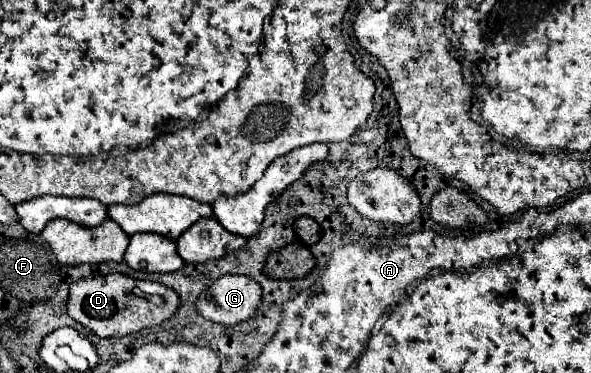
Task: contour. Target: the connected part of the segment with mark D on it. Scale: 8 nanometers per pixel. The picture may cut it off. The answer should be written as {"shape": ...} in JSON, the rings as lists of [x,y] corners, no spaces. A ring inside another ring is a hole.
{"shape":[[[106,274],[106,276],[92,276],[84,278],[80,282],[74,282],[70,288],[70,298],[68,298],[68,314],[80,322],[82,326],[90,328],[96,336],[100,338],[112,338],[112,336],[126,336],[144,328],[158,326],[174,316],[174,312],[180,308],[180,298],[178,294],[158,282],[144,282],[144,280],[134,280],[124,274]],[[134,288],[140,288],[146,294],[158,294],[164,298],[162,306],[154,306],[146,302],[144,298],[138,298],[132,294]]]}

